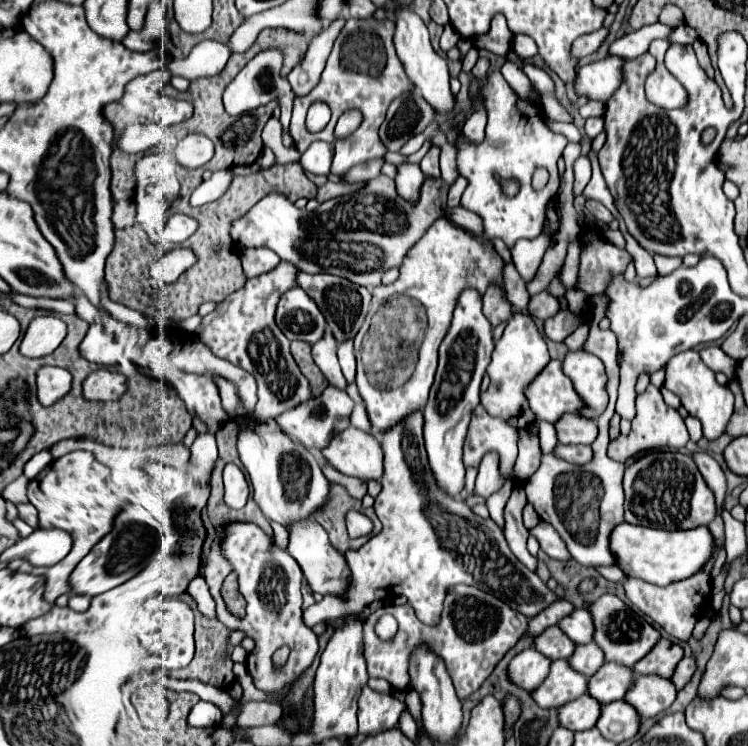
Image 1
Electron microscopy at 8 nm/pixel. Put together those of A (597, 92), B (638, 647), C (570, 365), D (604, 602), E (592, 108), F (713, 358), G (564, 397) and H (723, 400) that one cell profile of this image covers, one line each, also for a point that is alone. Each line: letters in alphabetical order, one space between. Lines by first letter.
A
B D
C
E
F
G
H

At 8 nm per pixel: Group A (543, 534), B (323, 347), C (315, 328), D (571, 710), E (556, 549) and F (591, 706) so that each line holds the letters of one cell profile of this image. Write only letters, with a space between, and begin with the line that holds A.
A E
B
C
D F

